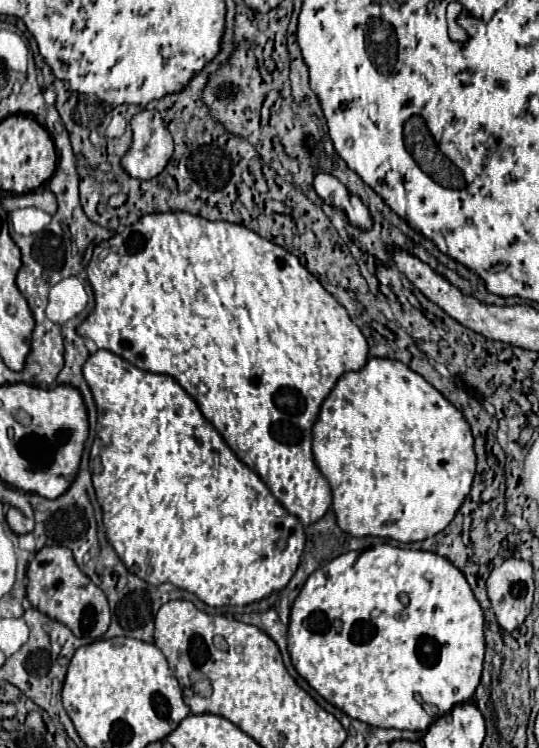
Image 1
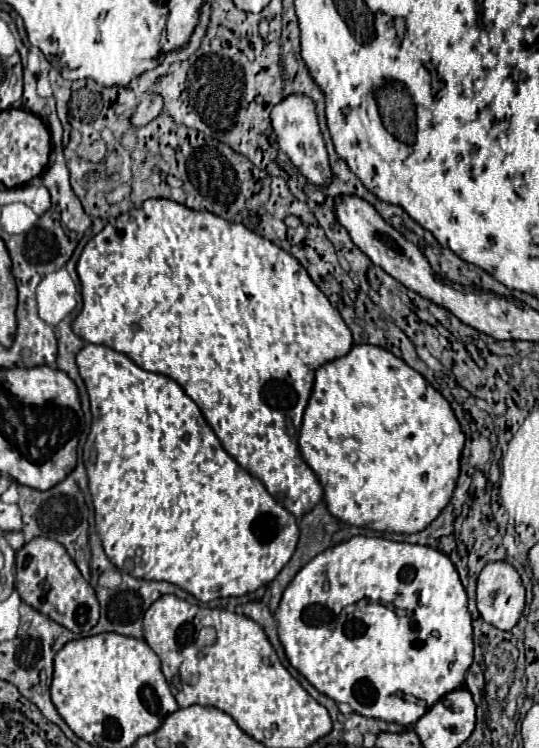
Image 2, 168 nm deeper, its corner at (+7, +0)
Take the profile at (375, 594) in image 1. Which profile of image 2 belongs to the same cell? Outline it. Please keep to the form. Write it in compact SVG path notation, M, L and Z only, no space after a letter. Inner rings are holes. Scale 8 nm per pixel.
M352 537L346 543L340 543L336 547L326 549L324 553L316 555L310 563L306 563L298 575L292 579L292 583L286 587L280 607L276 611L278 619L278 637L286 651L286 657L292 667L300 675L304 675L310 685L314 685L320 693L334 699L336 703L348 703L356 713L362 717L382 719L388 723L400 723L404 727L414 725L436 701L440 701L446 693L456 691L464 685L464 677L472 665L472 651L474 651L474 639L472 639L472 617L468 613L468 599L466 591L460 583L458 571L452 565L452 561L440 553L438 549L424 547L424 545L410 545L410 543L396 543L382 537Z

